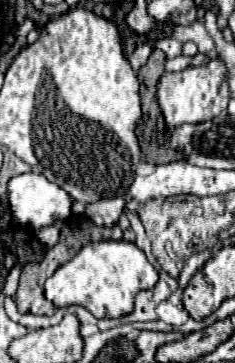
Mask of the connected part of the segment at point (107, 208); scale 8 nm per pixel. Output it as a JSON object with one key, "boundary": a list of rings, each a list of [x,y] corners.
{"boundary":[[[110,198],[110,200],[100,200],[94,204],[86,206],[86,216],[96,224],[96,226],[114,226],[122,214],[124,208],[124,198]]]}

